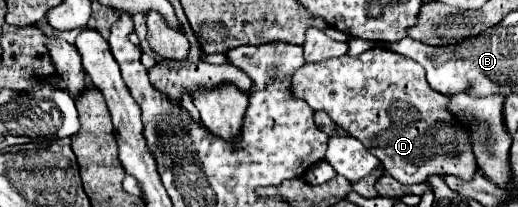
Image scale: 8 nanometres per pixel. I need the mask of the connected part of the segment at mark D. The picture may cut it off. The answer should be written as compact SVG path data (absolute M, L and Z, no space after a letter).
M370 48L356 58L340 56L322 62L306 62L294 74L292 84L296 98L306 100L314 110L324 110L340 128L358 138L378 160L382 160L384 170L400 184L422 184L430 174L454 174L462 180L472 180L474 172L478 170L472 146L466 140L466 130L446 110L448 98L430 88L424 76L424 68L412 58L406 58L392 50Z

